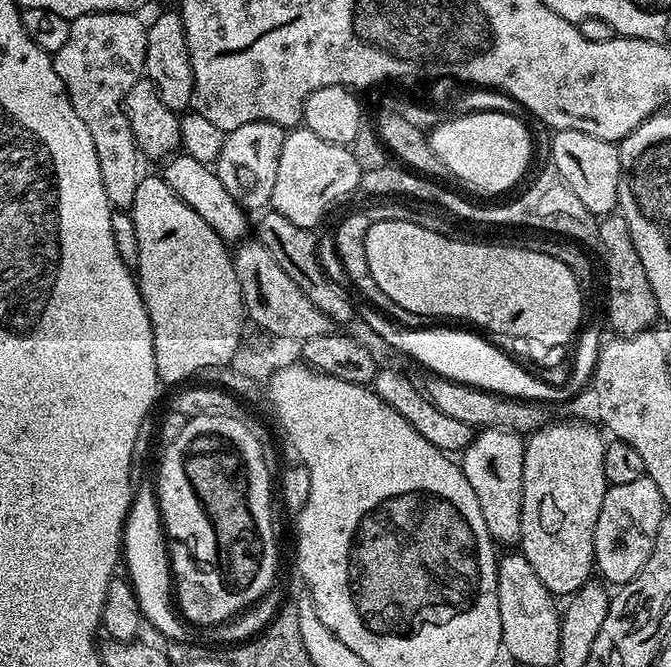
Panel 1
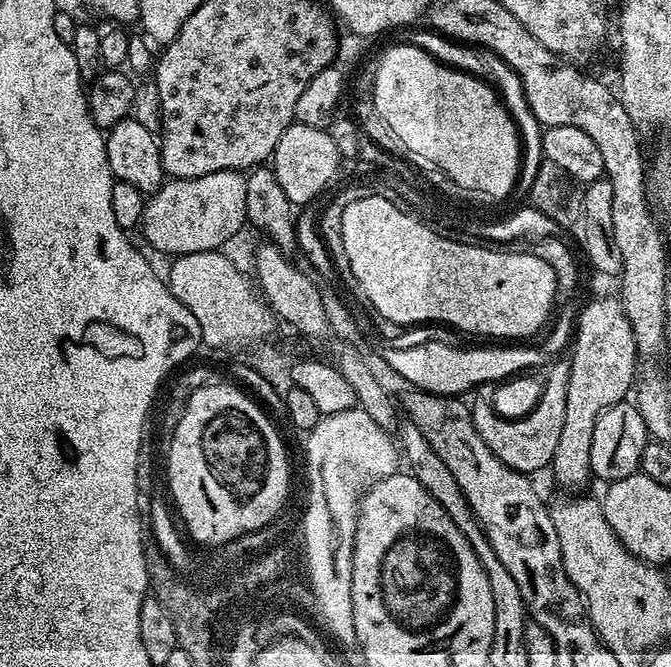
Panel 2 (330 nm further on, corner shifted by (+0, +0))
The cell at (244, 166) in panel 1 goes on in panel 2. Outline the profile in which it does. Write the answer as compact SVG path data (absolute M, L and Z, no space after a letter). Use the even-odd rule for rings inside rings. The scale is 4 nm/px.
M218 170L214 174L202 174L198 178L190 178L189 180L177 180L175 178L165 179L157 192L151 193L147 197L144 205L144 217L140 219L140 228L144 236L148 239L148 244L152 248L157 248L160 252L165 252L168 258L185 256L186 254L194 254L195 252L214 252L223 249L223 244L228 244L240 232L240 227L245 227L248 215L246 214L246 176L243 171L235 172L234 170Z

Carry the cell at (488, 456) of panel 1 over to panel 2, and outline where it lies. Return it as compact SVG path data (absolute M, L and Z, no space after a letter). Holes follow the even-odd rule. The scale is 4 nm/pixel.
M554 364L546 372L548 384L540 392L540 408L536 408L528 420L520 420L520 424L504 424L504 420L496 420L496 416L488 412L488 404L470 404L472 421L482 442L486 442L493 454L515 472L533 474L539 468L547 469L554 458L554 449L562 435L562 421L566 419L566 390L570 382L568 364Z

